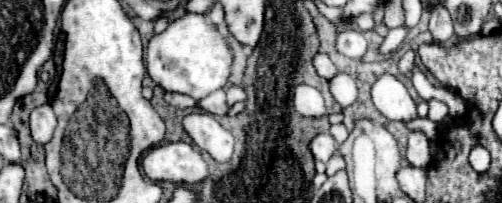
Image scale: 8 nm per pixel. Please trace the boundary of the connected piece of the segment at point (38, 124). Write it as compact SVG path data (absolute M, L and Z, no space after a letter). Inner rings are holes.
M42 104L30 114L30 132L38 144L50 142L56 128L56 114L50 104Z

